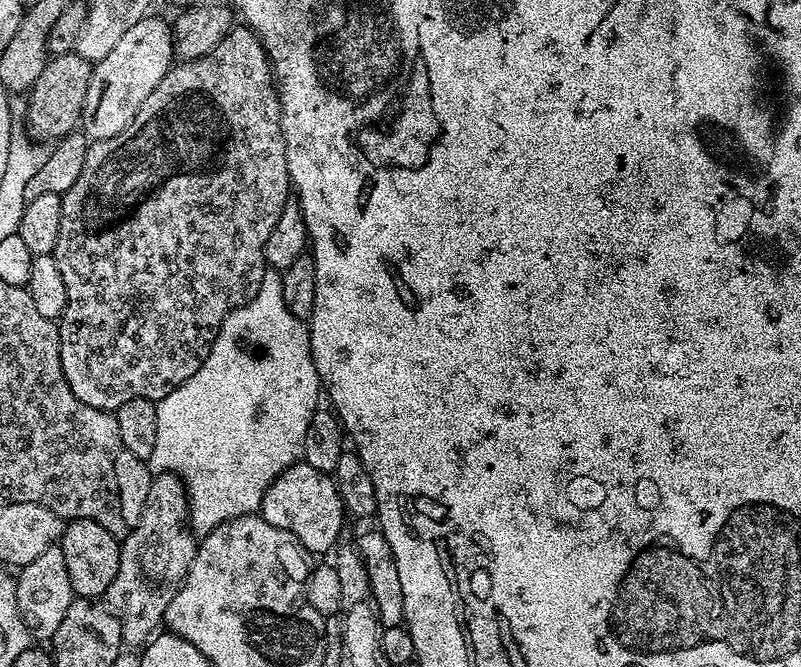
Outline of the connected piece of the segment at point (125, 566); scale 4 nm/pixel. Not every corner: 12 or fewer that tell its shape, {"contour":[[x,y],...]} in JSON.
{"contour":[[153,475],[110,589],[147,645],[192,571],[184,481]]}

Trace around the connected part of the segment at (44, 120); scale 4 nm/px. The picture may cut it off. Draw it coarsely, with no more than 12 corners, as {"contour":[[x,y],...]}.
{"contour":[[52,56],[30,89],[30,122],[59,138],[77,131],[93,61]]}

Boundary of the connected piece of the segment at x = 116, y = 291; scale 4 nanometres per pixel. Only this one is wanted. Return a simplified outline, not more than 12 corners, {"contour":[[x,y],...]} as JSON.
{"contour":[[232,26],[62,197],[62,370],[115,413],[189,380],[290,199]]}

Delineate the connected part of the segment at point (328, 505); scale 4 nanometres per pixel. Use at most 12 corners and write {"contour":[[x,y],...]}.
{"contour":[[303,462],[276,476],[259,515],[308,554],[346,521],[335,479]]}

